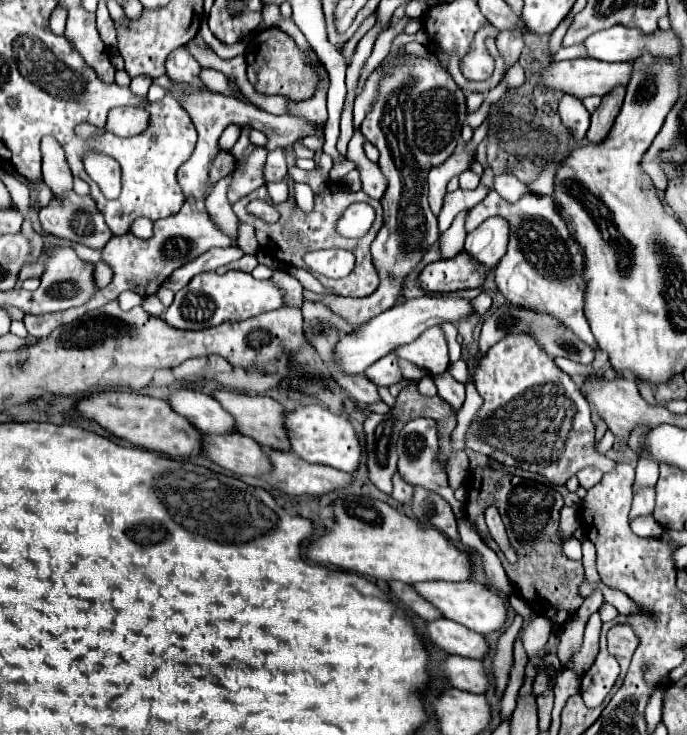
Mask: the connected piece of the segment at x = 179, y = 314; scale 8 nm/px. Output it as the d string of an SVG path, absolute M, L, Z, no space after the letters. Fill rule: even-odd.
M227 271L225 275L201 273L175 293L173 305L165 313L165 321L177 329L205 329L221 325L223 321L241 321L283 307L283 291L271 279L257 281L243 271Z

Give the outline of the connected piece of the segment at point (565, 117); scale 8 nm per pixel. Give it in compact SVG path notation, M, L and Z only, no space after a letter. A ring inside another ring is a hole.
M563 95L561 103L559 103L559 115L561 115L563 125L569 129L573 141L581 143L585 139L587 129L589 129L589 113L583 107L581 99L571 97L571 95Z

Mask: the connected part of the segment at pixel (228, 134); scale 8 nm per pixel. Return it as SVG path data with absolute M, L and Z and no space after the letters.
M231 125L231 127L227 127L227 129L223 131L221 139L219 139L219 149L221 149L221 151L229 151L229 149L237 143L239 133L241 133L239 125Z

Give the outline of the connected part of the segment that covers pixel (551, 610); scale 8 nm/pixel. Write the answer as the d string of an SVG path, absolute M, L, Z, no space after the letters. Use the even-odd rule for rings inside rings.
M485 469L485 477L487 483L483 485L483 491L477 493L477 497L483 499L483 507L489 501L499 507L509 541L519 557L515 565L507 567L507 577L519 589L535 589L535 599L539 599L545 605L539 607L541 615L549 619L553 631L559 631L583 603L577 591L577 587L583 581L583 565L581 561L573 561L563 553L563 541L559 535L559 511L563 509L563 497L551 485L511 475L505 471ZM565 577L569 579L567 587L563 585Z

